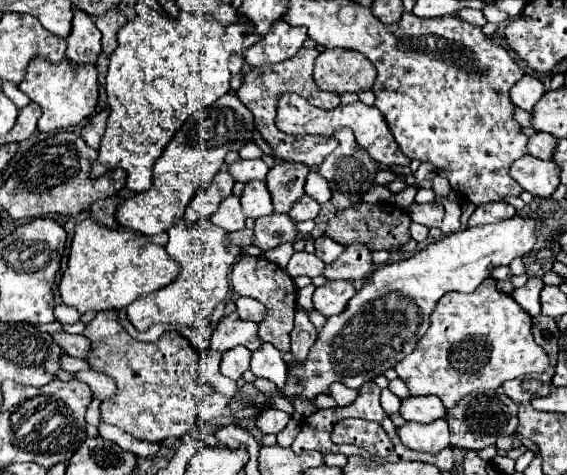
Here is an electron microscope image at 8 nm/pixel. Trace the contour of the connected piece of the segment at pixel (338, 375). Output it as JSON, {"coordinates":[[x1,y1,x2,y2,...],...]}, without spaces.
{"coordinates":[[514,216,496,224,458,230,428,244,406,260,374,270,364,286,350,298,344,312,326,318,306,360,298,362,292,352,284,354,288,378,280,394,286,400,314,400,320,394,328,394,332,382,360,388,364,382,394,368,394,364,408,356,416,348,416,342,426,334,430,314,444,294,474,292,494,268,508,266,514,258,526,256,538,242,538,228,538,216]]}

